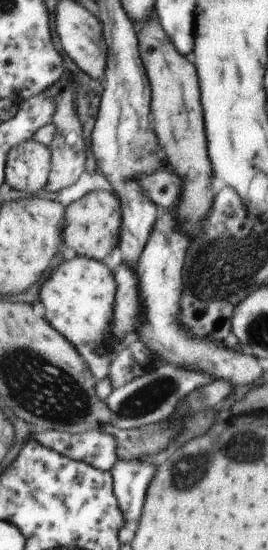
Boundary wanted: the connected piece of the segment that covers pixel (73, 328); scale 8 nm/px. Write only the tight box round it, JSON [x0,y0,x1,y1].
[40,255,117,380]

